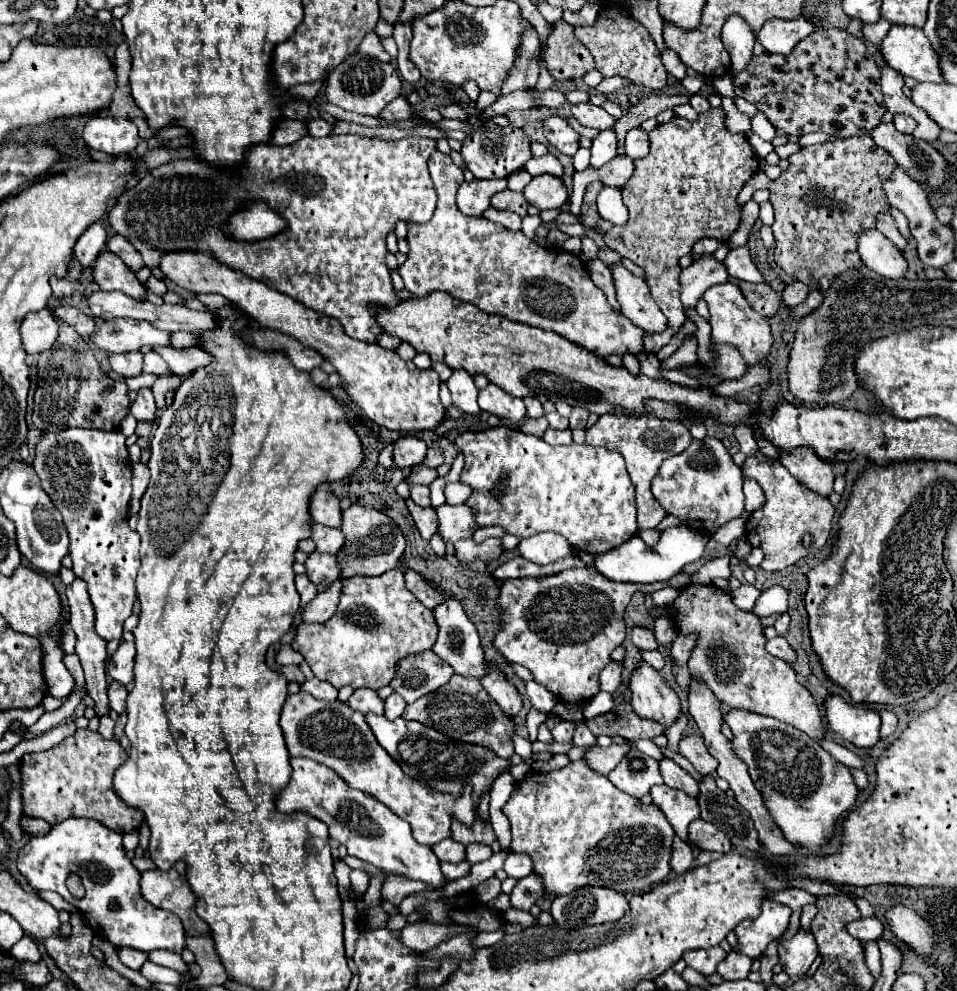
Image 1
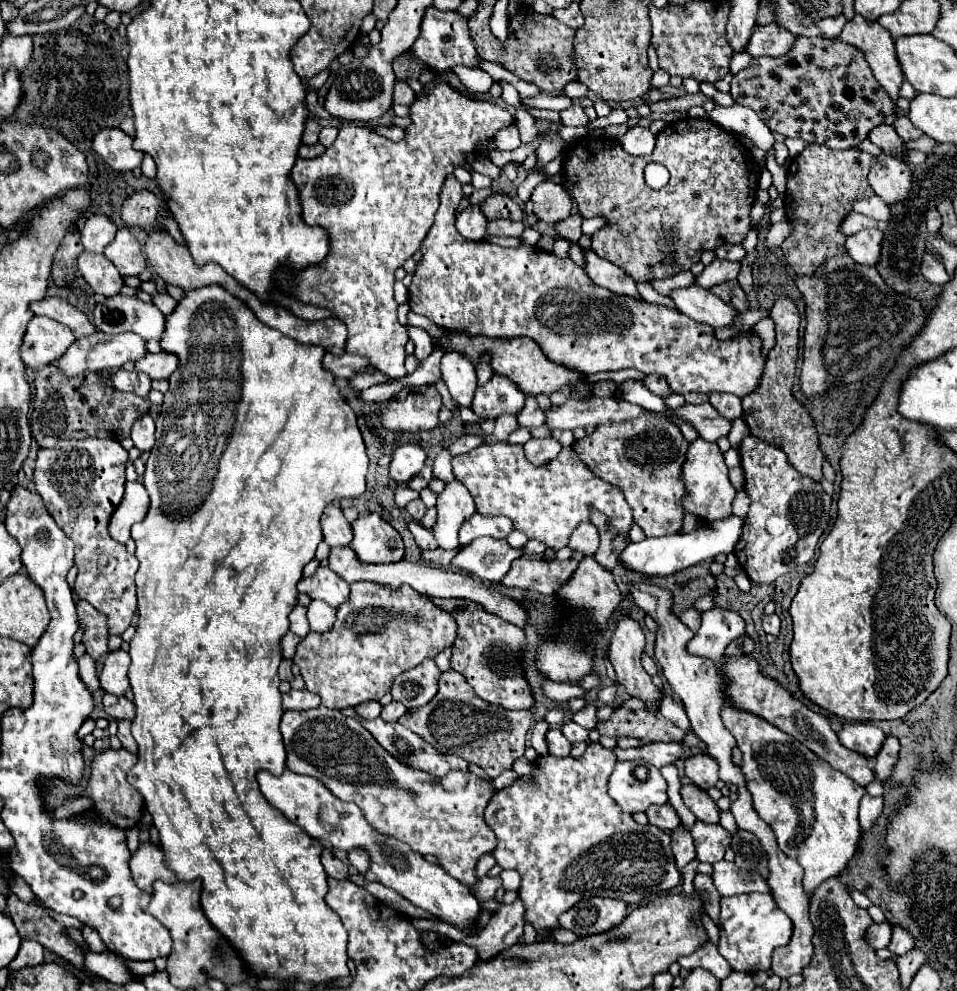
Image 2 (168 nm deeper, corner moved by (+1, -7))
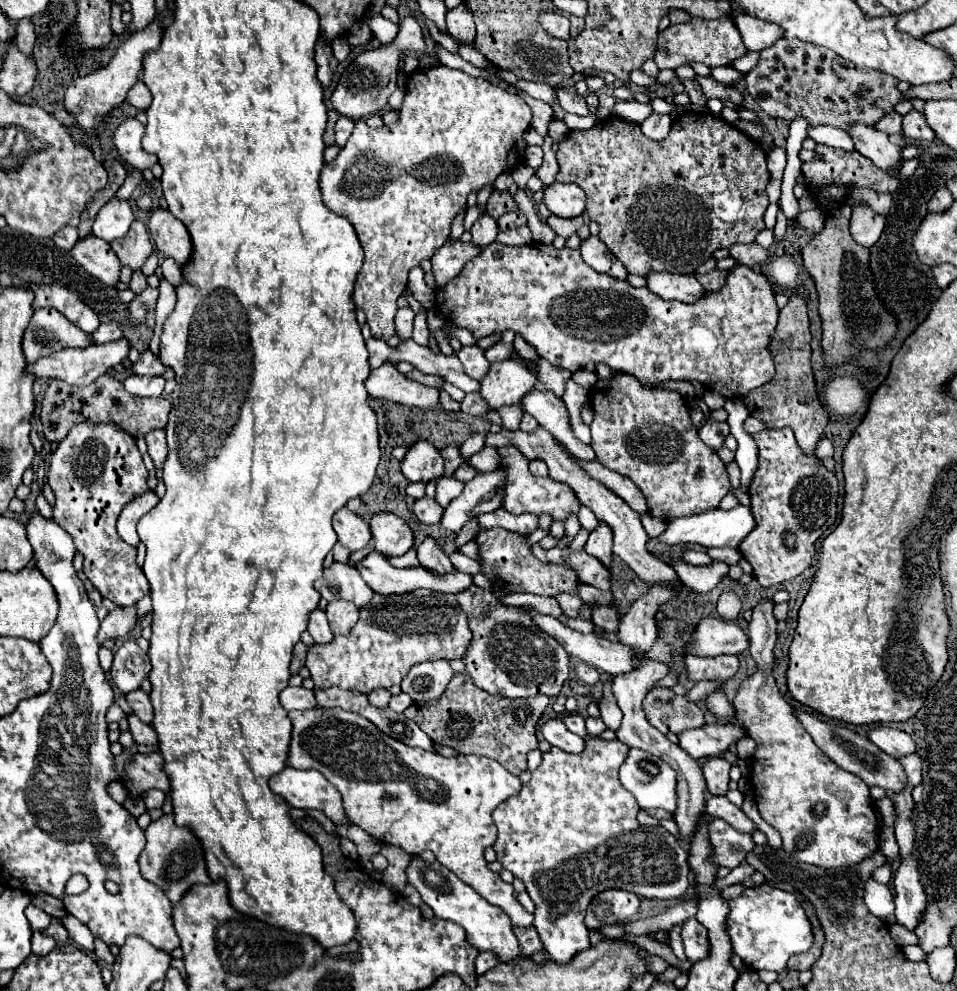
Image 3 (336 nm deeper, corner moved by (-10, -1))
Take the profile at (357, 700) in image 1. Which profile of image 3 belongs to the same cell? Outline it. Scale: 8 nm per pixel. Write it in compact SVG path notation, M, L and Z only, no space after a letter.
M372 690L370 694L368 694L368 700L370 700L370 704L374 706L374 708L384 708L384 706L388 706L388 700L390 700L390 692L388 690Z

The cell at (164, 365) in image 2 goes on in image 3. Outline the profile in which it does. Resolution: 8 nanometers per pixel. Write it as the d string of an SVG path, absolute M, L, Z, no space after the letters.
M146 350L140 354L140 360L132 366L134 374L164 374L168 370L168 366L162 364L160 356L156 356L152 350Z

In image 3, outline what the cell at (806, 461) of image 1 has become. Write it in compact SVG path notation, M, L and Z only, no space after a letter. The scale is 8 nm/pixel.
M790 296L788 304L780 310L780 322L772 342L776 374L768 384L752 390L746 396L746 408L750 410L750 414L762 420L766 428L790 426L794 430L798 446L806 456L814 456L816 444L824 438L824 428L828 424L828 412L818 400L816 382L812 376L810 340L812 336L810 336L806 302L800 296Z

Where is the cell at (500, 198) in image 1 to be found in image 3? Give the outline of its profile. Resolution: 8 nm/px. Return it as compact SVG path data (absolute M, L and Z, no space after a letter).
M494 190L486 202L486 214L490 214L492 218L500 218L502 214L514 210L518 210L518 204L508 190Z

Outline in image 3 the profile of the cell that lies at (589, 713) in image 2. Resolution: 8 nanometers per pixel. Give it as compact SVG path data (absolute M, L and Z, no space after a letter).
M588 716L588 718L586 718L586 730L588 730L588 736L598 736L598 734L602 734L602 732L606 730L606 726L604 726L602 718L592 718L592 716Z

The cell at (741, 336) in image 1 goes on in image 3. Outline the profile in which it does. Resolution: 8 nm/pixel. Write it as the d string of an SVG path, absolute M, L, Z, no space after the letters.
M650 272L646 278L648 278L648 288L664 300L680 300L686 304L694 304L708 294L694 274Z

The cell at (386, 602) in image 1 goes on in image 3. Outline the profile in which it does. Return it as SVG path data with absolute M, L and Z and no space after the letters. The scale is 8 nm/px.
M412 592L406 594L406 604L402 596L384 596L374 594L368 606L360 608L360 618L348 632L348 636L334 636L328 644L312 644L306 656L306 666L310 670L310 678L314 680L316 690L328 690L332 686L340 686L344 690L356 690L360 694L370 694L376 688L390 690L394 684L400 684L408 670L420 662L434 660L454 660L462 658L464 648L470 640L470 626L464 610L458 606L454 594L434 594L434 592Z

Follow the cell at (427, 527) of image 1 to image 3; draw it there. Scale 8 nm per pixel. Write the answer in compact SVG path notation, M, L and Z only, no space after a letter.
M426 536L420 542L420 546L418 546L418 560L426 568L432 568L432 572L450 572L452 570L450 558L446 556L444 548L438 544L438 540L434 536Z

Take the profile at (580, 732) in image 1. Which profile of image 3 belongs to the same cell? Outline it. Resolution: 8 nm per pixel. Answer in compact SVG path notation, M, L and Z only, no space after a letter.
M566 714L564 716L564 724L568 726L568 730L572 730L574 734L586 738L586 726L584 726L584 718L580 714Z

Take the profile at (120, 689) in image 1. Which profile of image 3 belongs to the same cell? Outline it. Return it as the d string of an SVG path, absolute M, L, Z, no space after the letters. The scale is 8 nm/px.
M140 688L138 690L134 690L134 692L130 692L130 694L126 694L126 700L128 700L128 706L132 708L132 712L142 720L142 722L146 722L146 724L150 724L152 722L152 704L150 704L150 698L148 698L148 694L146 692L142 692Z

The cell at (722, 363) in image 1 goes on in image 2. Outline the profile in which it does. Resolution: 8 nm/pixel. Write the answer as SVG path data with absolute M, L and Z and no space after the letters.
M447 178L441 192L441 206L435 222L421 244L423 262L413 274L409 286L409 308L427 316L441 328L451 332L465 332L471 338L531 338L551 362L557 362L573 372L591 376L597 372L635 368L643 374L661 374L677 394L687 392L727 392L739 398L753 392L765 370L763 340L757 332L737 336L731 340L717 340L715 330L693 318L677 312L675 308L649 304L629 296L617 296L593 284L581 266L571 258L559 258L539 248L501 248L487 242L469 242L453 226L455 208L463 198L457 178Z

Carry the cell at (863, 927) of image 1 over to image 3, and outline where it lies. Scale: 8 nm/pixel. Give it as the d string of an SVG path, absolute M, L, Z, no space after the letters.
M892 924L892 926L890 926L890 936L892 936L892 940L894 940L898 946L906 946L906 944L916 944L916 942L918 942L916 934L910 932L910 930L906 930L906 928L900 926L900 924Z

